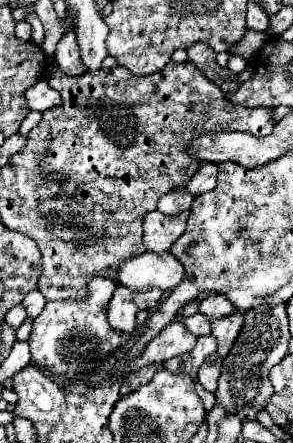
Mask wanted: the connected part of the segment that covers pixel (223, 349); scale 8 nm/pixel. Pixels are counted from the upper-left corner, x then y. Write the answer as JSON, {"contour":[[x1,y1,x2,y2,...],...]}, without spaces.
{"contour":[[235,312,231,316,225,316,225,318,219,318,219,320,211,322,213,336,217,338,217,344,219,344,217,354,221,354,221,358,227,356,227,352,231,350,231,344,239,336,241,326,243,326,243,314,241,312]]}

